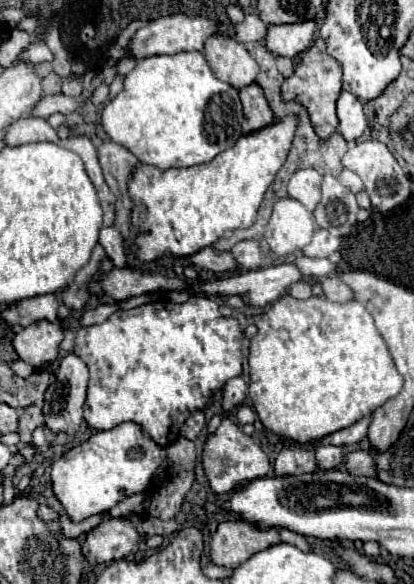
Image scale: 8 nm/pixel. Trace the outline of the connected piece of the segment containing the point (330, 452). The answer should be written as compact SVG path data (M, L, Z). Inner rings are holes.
M318 446L316 448L316 466L322 470L332 470L344 460L344 448L342 446Z

